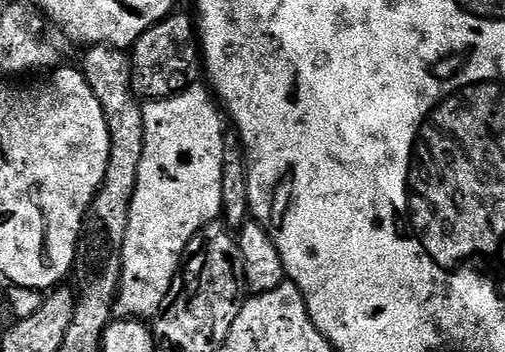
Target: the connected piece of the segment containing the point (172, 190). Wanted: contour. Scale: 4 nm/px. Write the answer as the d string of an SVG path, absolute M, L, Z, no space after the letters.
M192 85L179 95L143 107L145 141L123 242L123 274L117 292L120 316L154 316L172 294L189 241L202 227L220 218L222 118L220 104L203 85Z

